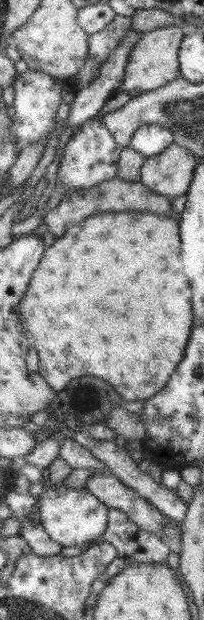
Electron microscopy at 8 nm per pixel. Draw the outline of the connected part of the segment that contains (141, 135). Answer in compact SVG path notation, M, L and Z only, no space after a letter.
M160 124L143 125L134 134L131 145L147 158L160 155L175 142L173 131Z

